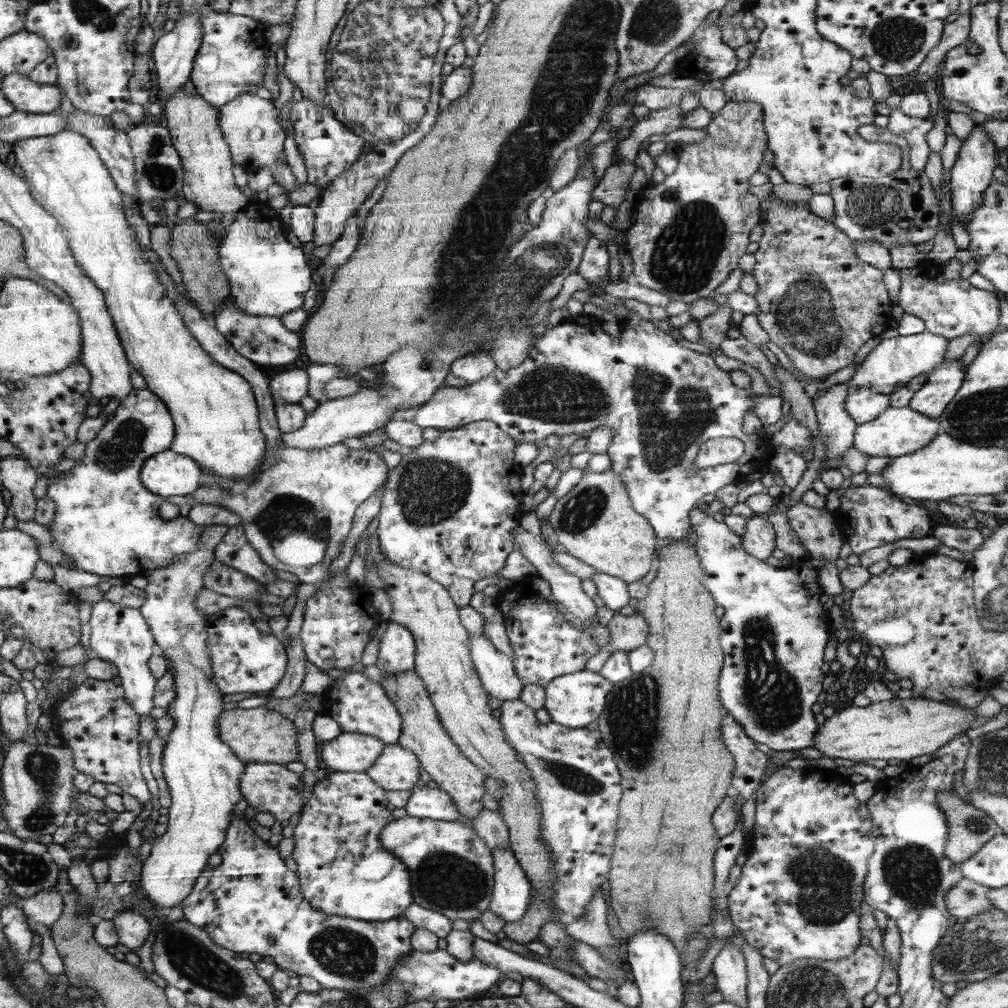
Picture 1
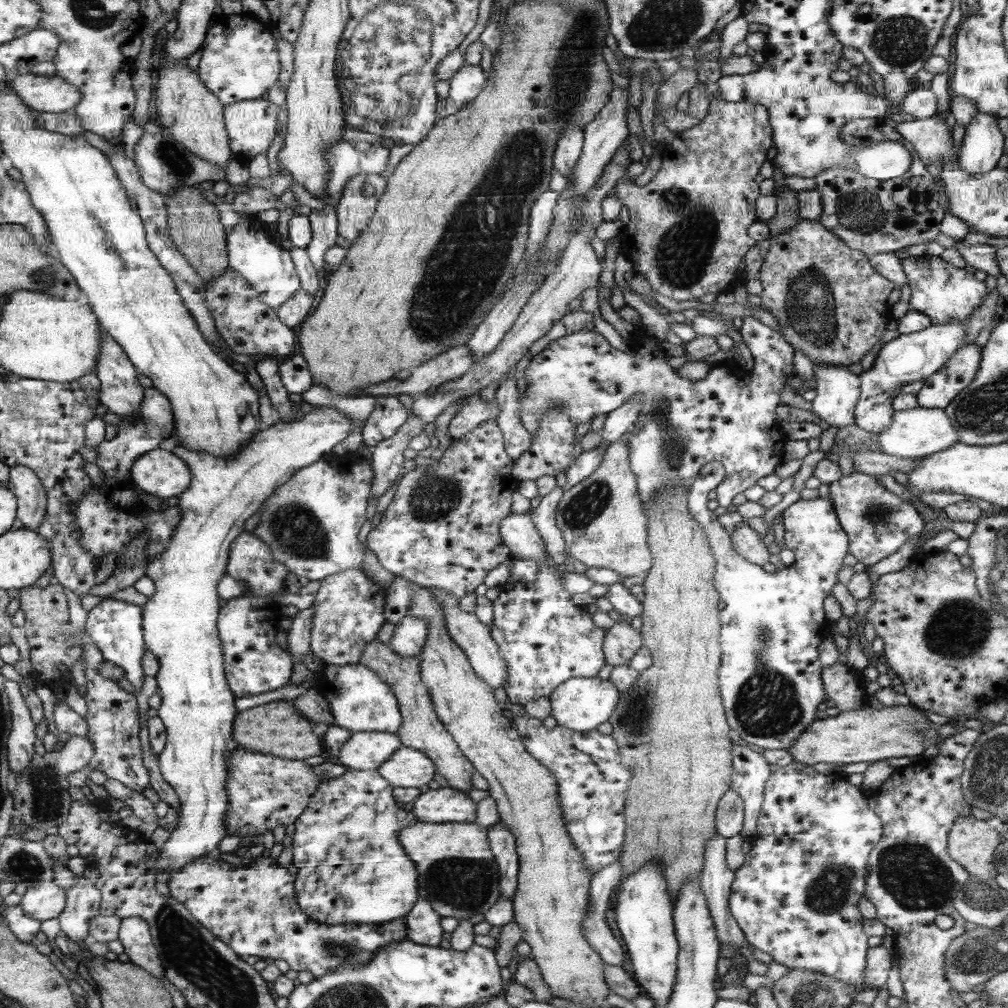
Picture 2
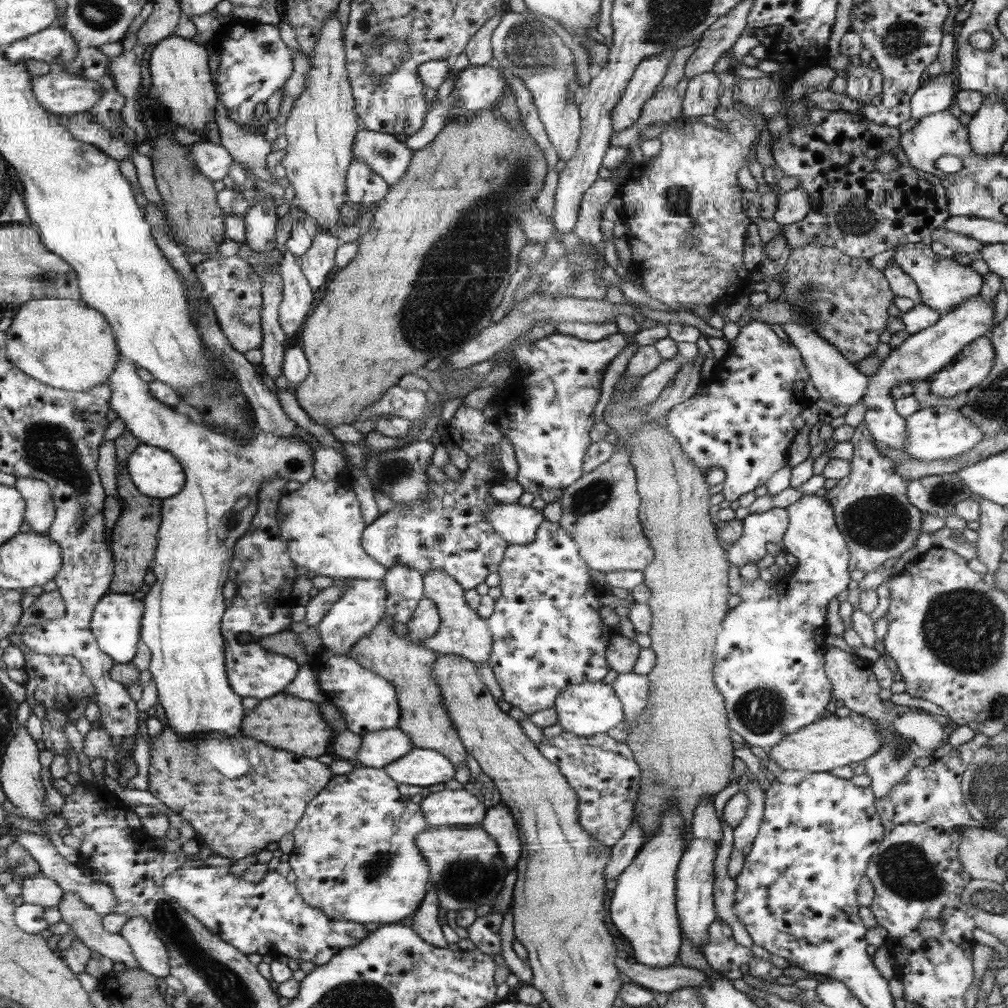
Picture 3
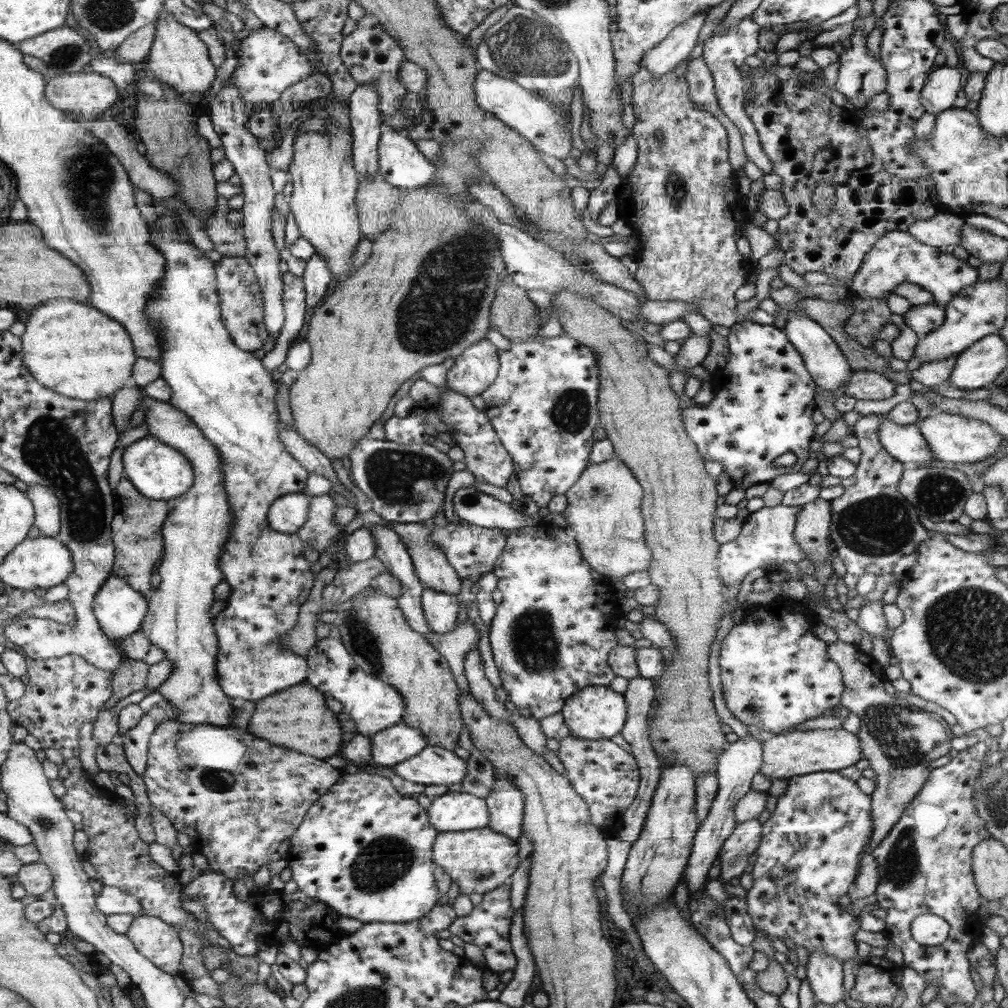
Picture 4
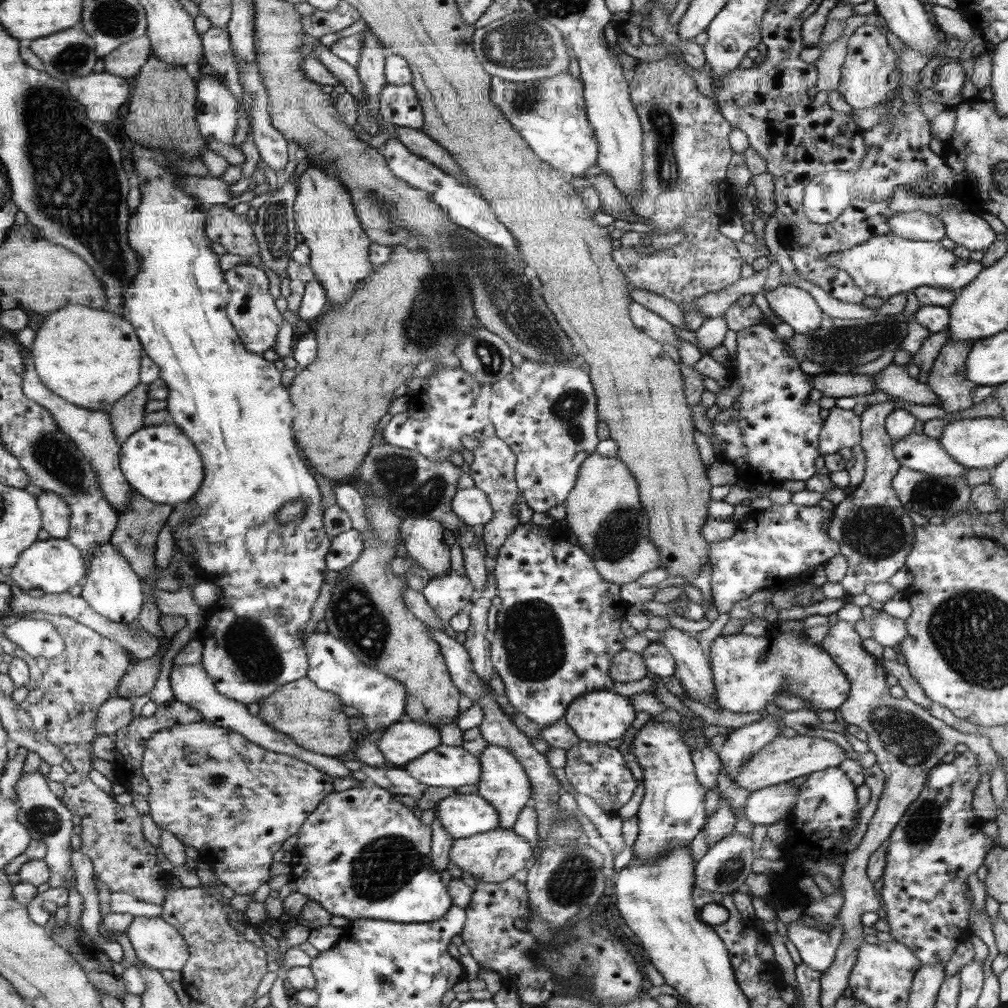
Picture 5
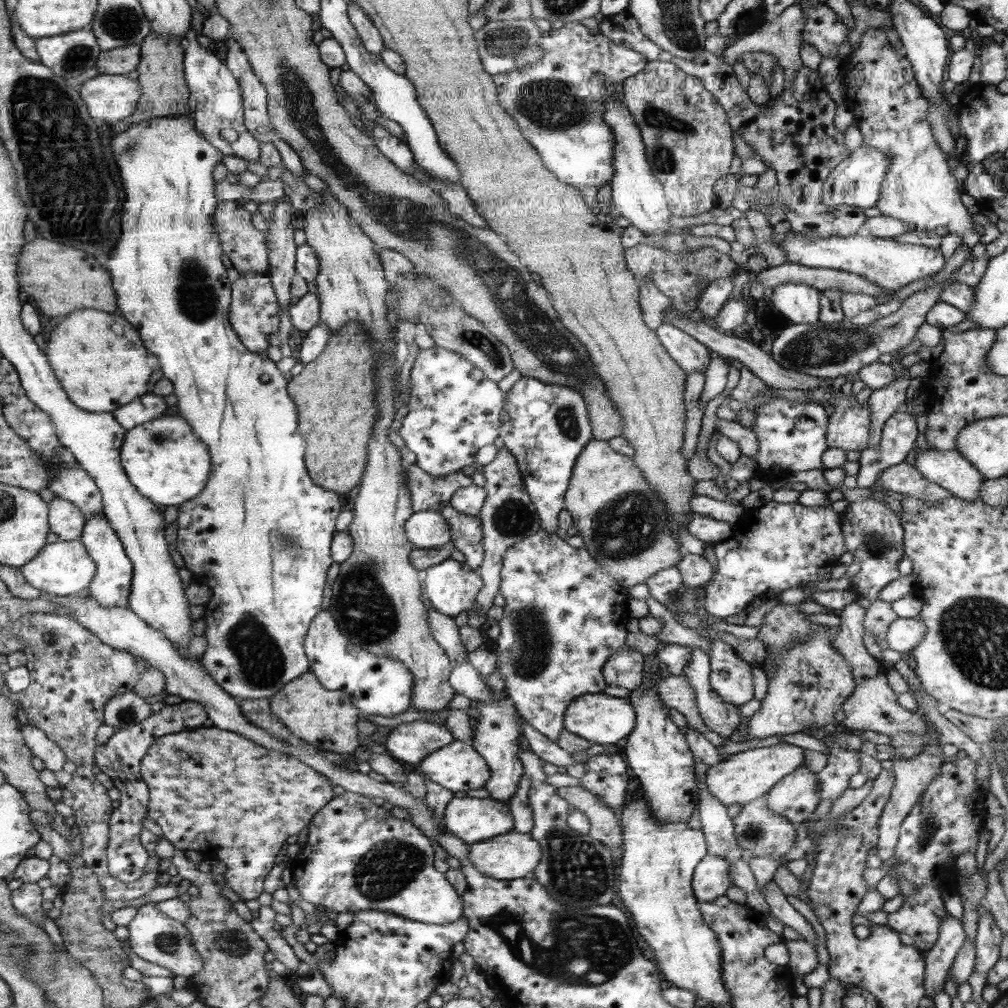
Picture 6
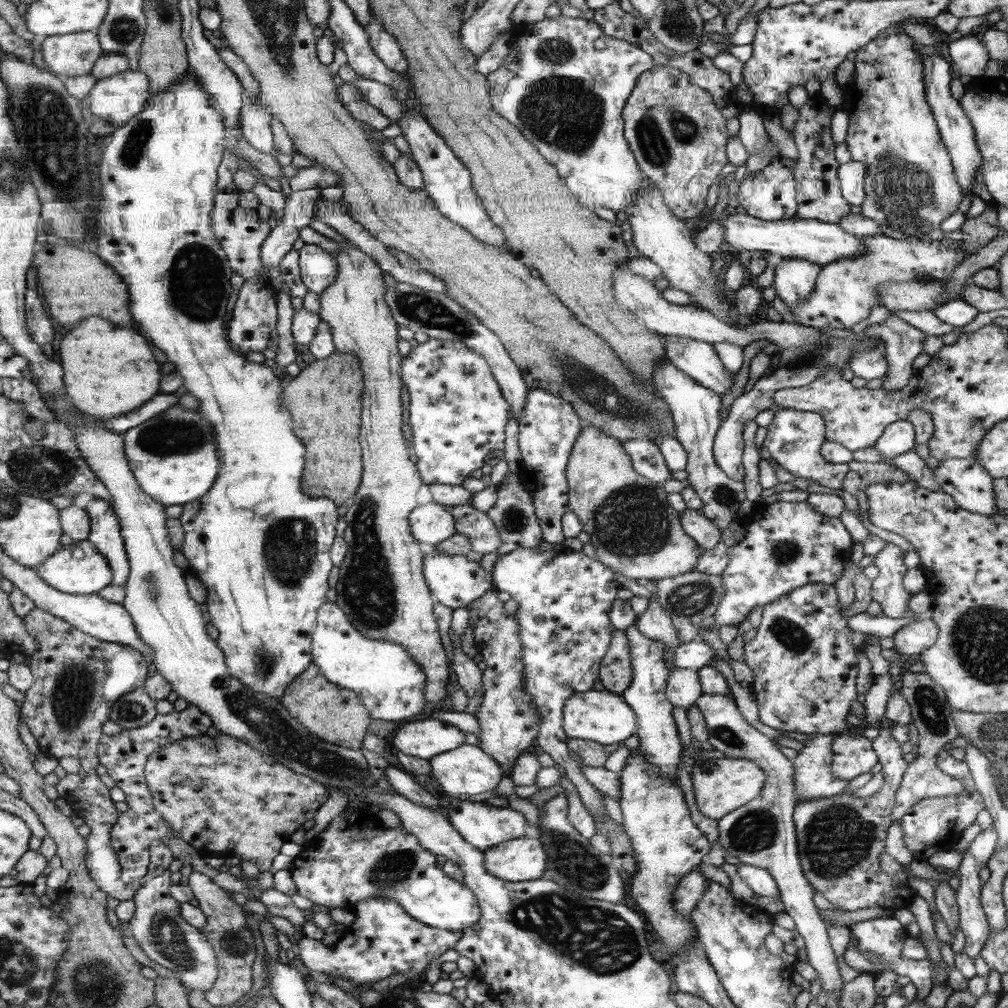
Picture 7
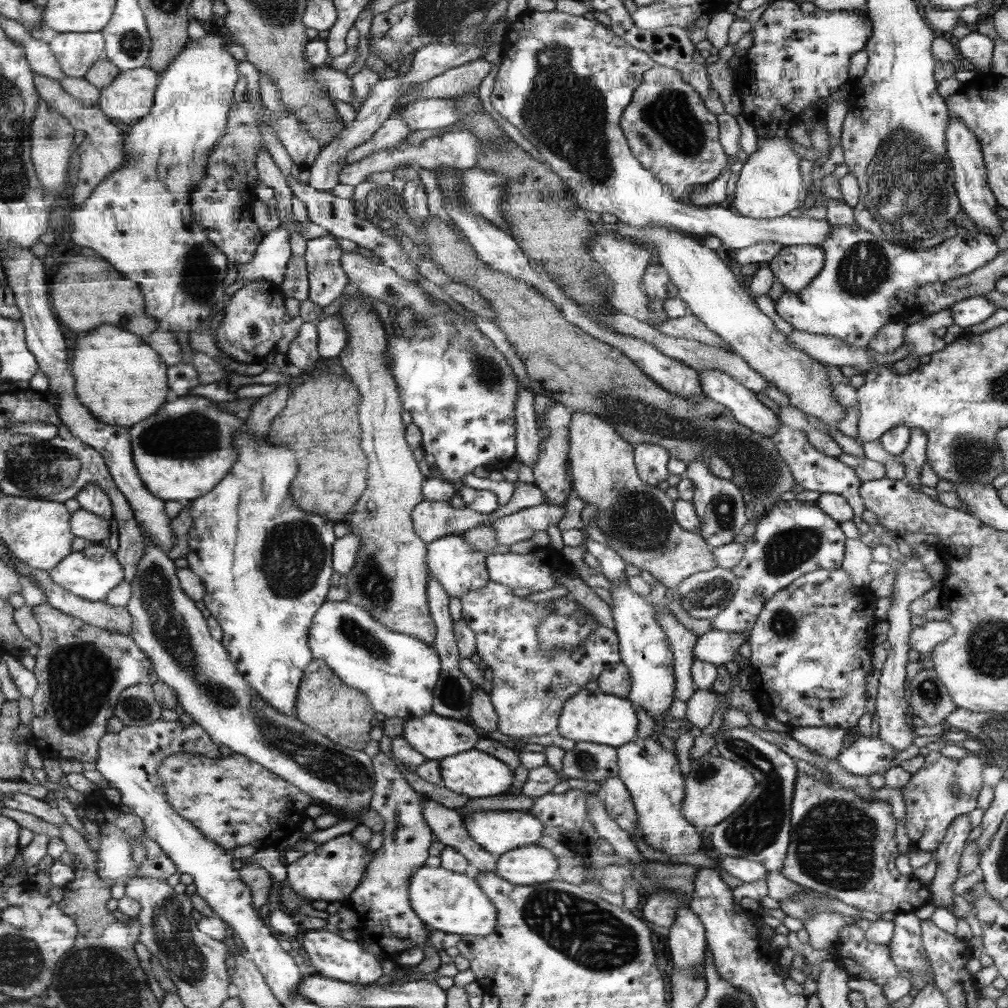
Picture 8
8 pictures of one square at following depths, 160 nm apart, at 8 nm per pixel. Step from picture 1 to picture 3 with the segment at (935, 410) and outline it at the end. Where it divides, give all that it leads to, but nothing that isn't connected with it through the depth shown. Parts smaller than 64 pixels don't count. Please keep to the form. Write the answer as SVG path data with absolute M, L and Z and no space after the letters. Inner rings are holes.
M982 336L966 345L953 361L939 370L930 382L936 396L964 394L988 378L995 364L995 348L990 337Z

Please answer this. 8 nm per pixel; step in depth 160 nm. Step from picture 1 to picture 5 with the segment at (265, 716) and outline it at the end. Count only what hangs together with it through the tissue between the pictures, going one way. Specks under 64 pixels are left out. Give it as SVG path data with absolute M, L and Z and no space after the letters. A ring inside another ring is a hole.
M308 676L281 686L276 693L261 699L259 707L260 712L257 715L264 722L269 723L275 729L282 730L282 732L288 732L292 738L298 738L298 744L304 746L306 750L318 750L320 754L339 758L351 755L352 748L354 748L354 740L350 736L351 728L348 728L348 715L343 710L344 704L342 704L337 694L322 690Z

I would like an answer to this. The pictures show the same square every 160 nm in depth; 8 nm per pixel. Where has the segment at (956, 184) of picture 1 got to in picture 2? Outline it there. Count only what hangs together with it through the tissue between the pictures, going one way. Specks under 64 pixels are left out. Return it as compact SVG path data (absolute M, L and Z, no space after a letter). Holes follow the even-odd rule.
M976 113L969 125L958 152L958 166L970 174L995 170L1005 154L1004 135L998 127L998 117Z

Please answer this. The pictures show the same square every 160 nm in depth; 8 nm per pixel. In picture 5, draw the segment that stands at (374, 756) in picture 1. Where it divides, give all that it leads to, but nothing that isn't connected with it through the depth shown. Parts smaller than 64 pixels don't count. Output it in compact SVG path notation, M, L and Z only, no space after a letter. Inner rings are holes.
M398 721L388 727L376 742L388 764L403 767L440 745L440 731L416 721Z

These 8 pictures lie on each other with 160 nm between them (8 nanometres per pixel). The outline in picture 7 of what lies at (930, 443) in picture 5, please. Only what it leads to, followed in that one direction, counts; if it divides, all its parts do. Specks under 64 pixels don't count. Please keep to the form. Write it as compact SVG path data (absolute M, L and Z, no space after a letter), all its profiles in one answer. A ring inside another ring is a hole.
M949 458L932 469L941 490L963 510L994 515L999 509L994 498L993 476L973 458Z

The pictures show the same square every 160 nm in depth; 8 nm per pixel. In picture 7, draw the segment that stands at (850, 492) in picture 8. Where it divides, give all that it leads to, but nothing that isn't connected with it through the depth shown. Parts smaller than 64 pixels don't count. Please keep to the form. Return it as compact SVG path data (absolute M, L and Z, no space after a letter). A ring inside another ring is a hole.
M791 408L779 409L774 412L774 420L767 428L763 446L767 448L777 464L798 478L812 480L826 488L842 489L841 484L846 478L849 466L826 461L821 455L821 447L826 440L823 417L816 412L804 412ZM784 444L794 444L794 447L784 451Z

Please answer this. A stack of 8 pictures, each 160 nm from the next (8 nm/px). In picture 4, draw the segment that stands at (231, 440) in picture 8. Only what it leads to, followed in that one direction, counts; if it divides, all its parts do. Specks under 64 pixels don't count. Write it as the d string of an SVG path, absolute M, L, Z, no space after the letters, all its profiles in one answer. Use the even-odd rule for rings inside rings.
M147 435L126 446L122 462L123 475L148 499L170 501L182 497L193 488L195 482L195 468L186 455L152 435Z

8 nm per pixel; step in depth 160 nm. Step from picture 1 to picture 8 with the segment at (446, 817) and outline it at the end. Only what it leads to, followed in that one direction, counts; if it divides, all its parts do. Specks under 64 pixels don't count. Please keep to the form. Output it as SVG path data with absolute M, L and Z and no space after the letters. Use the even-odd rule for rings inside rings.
M475 811L467 814L463 819L465 827L468 829L470 836L484 850L491 852L493 855L500 856L506 852L511 852L521 846L530 846L537 844L538 840L545 834L545 824L528 811Z

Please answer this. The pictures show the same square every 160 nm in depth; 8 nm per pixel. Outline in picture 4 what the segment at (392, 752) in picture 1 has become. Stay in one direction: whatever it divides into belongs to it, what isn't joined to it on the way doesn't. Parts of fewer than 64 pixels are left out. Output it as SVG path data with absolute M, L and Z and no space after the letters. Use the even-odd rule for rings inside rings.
M428 745L417 756L408 758L393 766L398 776L426 787L461 784L469 772L468 761L456 756L452 749Z

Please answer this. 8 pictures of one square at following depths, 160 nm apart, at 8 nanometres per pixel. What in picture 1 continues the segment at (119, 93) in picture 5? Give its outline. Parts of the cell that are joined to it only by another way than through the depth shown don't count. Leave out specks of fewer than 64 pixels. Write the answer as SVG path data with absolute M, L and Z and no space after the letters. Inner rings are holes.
M7 74L2 79L2 94L6 100L10 101L15 110L34 113L34 114L50 114L60 109L60 99L62 92L57 85L38 84L23 74Z

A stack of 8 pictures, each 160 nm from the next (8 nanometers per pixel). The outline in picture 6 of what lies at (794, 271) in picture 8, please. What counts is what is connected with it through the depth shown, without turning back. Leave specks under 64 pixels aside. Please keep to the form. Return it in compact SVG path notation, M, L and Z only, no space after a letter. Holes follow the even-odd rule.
M783 282L771 291L778 315L789 324L813 324L819 320L821 290L803 282Z

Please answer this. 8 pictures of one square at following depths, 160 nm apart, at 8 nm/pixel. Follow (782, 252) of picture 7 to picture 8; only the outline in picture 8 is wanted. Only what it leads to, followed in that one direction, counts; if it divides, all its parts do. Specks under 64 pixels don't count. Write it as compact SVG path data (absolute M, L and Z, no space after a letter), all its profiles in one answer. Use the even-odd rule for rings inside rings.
M557 9L548 12L528 12L518 18L516 22L510 24L508 28L509 32L506 36L506 43L503 48L502 62L500 68L498 68L498 72L496 72L493 91L490 96L491 104L504 119L516 126L516 128L530 140L540 153L540 156L545 160L546 165L552 171L561 175L566 186L574 191L578 206L581 206L585 210L598 212L598 214L610 212L610 214L617 216L622 223L625 223L626 227L657 224L658 226L668 226L672 230L677 230L678 232L683 232L688 236L699 239L703 239L705 236L710 235L717 236L722 240L724 244L723 248L728 249L741 249L760 243L782 243L784 247L809 244L818 245L823 248L825 240L829 237L831 225L826 219L810 219L810 217L792 217L788 215L780 218L762 220L740 216L728 204L708 206L694 205L692 202L681 201L678 197L675 197L673 191L666 183L663 183L652 171L646 170L646 167L641 166L641 163L637 160L636 156L634 156L632 148L629 146L619 122L621 121L624 108L632 102L634 91L642 84L644 73L657 66L657 62L654 62L654 59L646 51L638 50L636 47L633 47L632 44L624 42L624 39L620 35L614 34L612 30L609 30L608 26L602 26L602 24L600 24L600 19L588 20L588 18L584 18L584 16L572 16L572 14L558 12Z

